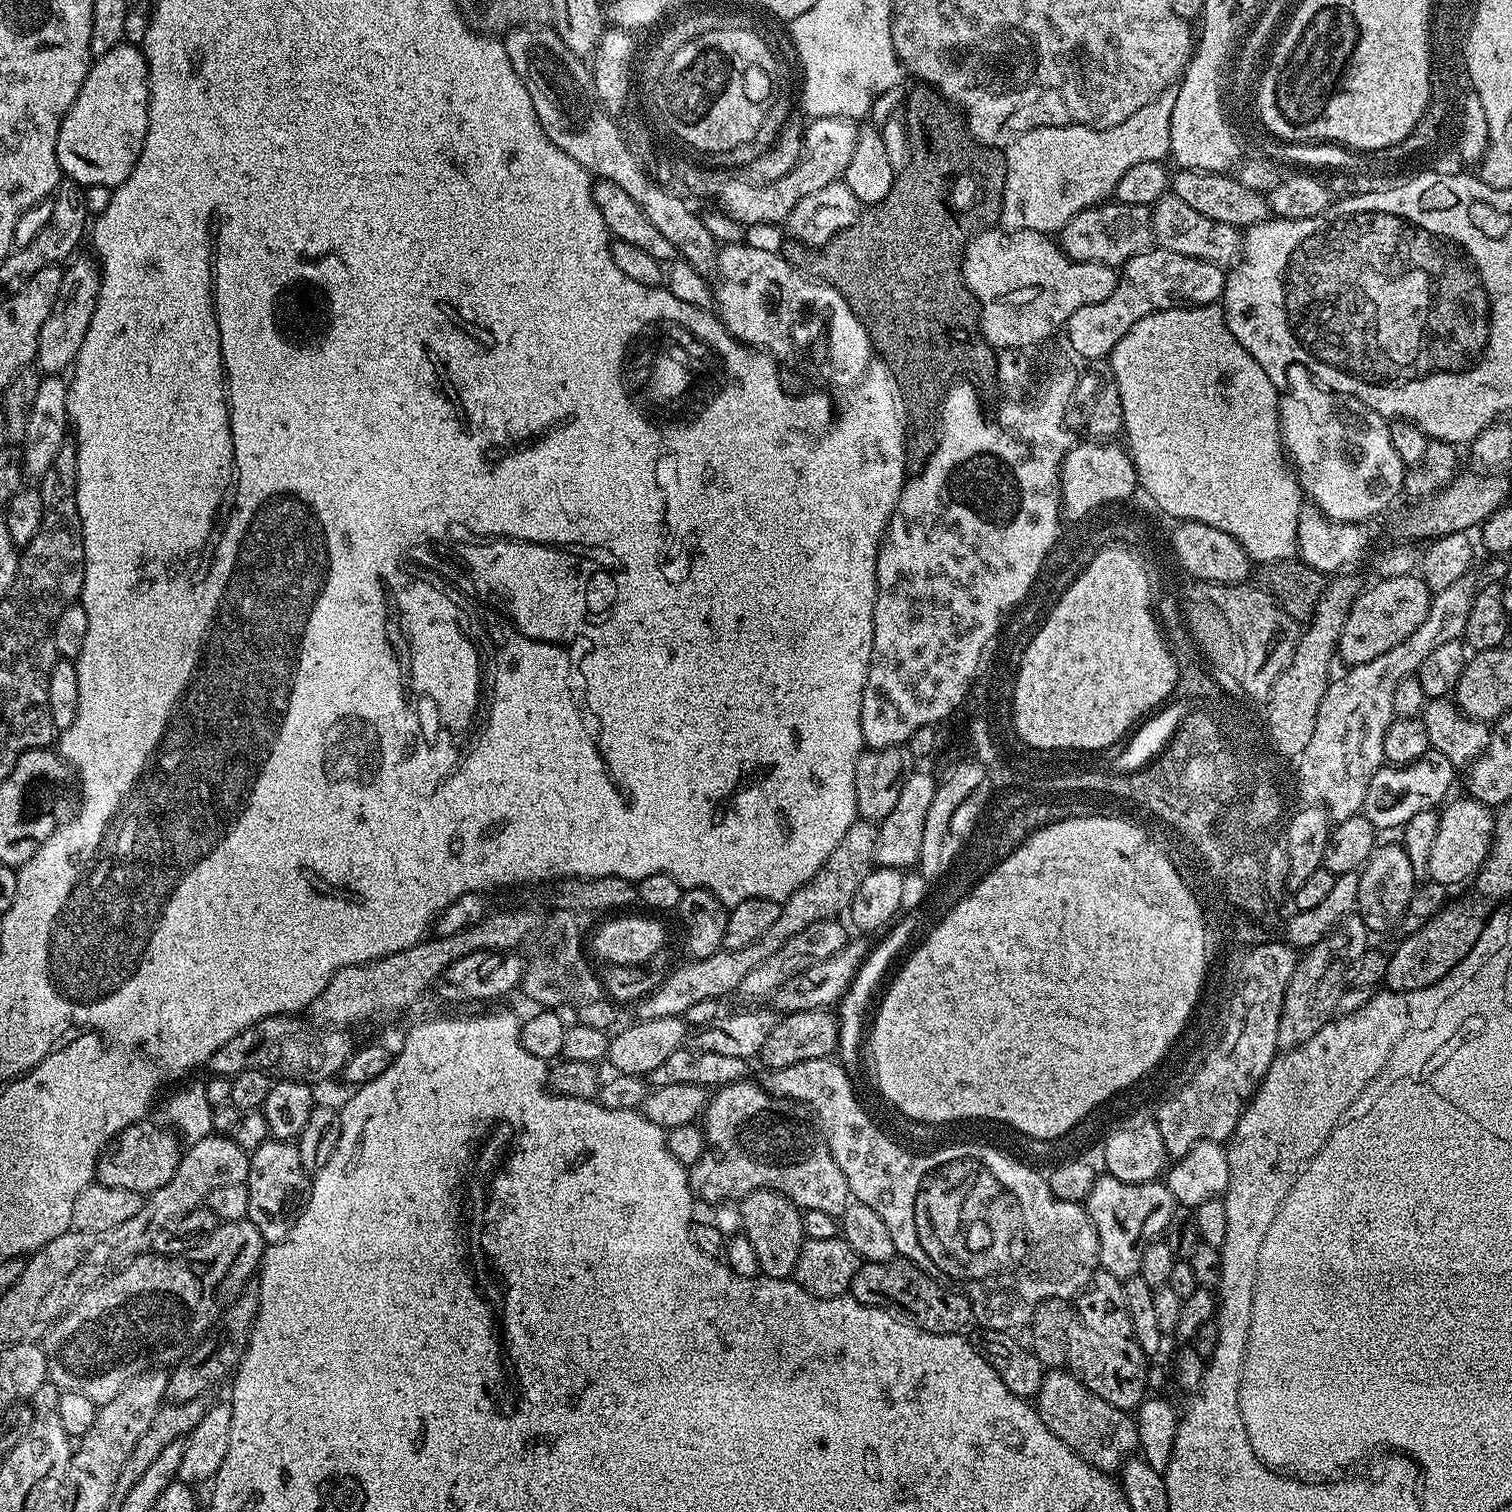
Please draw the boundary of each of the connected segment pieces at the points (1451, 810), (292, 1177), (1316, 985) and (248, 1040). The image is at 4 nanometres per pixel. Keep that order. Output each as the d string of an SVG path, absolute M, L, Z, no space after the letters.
M1471 798L1463 799L1449 799L1439 809L1438 834L1428 855L1428 876L1433 884L1453 886L1452 884L1460 884L1463 880L1471 881L1484 865L1488 849L1492 847L1494 816L1489 805Z
M269 1138L252 1151L248 1158L250 1206L247 1219L258 1226L265 1245L282 1242L290 1234L294 1222L304 1212L310 1191L310 1173L302 1166L302 1154L291 1140Z
M1359 914L1347 916L1324 939L1297 959L1294 974L1288 980L1282 1014L1278 1018L1277 1049L1297 1048L1337 1015L1336 1007L1344 996L1344 987L1353 983L1358 958L1370 946L1370 933Z
M295 1015L271 1016L239 1032L226 1046L214 1050L206 1068L209 1073L229 1078L246 1070L261 1068L276 1080L297 1080L319 1086L331 1076L339 1077L344 1064L353 1054L351 1031L331 1026L313 1026L307 1019L296 1020Z

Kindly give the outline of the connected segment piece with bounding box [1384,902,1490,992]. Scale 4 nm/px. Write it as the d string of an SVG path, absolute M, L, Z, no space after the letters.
M1445 903L1440 912L1430 918L1430 922L1409 931L1408 937L1397 946L1396 953L1391 953L1384 975L1387 991L1409 992L1434 986L1434 982L1446 978L1446 974L1450 974L1450 970L1458 966L1458 962L1462 962L1462 958L1466 958L1470 950L1474 950L1474 942L1478 942L1482 934L1490 908L1484 904L1452 903Z

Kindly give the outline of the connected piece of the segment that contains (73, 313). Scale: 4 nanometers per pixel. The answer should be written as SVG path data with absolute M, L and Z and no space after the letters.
M75 260L64 268L58 298L46 322L42 322L42 330L38 334L38 350L34 364L44 374L64 374L75 364L78 350L82 350L82 338L86 338L86 330L90 330L90 318L94 318L94 306L98 306L100 274L97 261Z

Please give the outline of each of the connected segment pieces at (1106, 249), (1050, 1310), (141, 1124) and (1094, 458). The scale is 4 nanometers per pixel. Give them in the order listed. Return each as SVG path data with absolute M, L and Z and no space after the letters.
M1101 202L1083 208L1077 216L1070 218L1058 233L1060 248L1072 260L1098 262L1119 269L1130 258L1153 247L1152 214L1149 206L1130 206L1115 202Z
M1050 1298L1046 1302L1042 1302L1034 1310L1030 1327L1034 1332L1034 1350L1032 1353L1038 1358L1040 1364L1045 1369L1048 1369L1042 1378L1042 1386L1036 1391L1034 1397L1036 1413L1040 1415L1042 1422L1046 1422L1048 1429L1059 1440L1066 1442L1066 1446L1070 1446L1070 1450L1074 1450L1074 1454L1078 1454L1083 1458L1091 1468L1097 1468L1099 1472L1109 1474L1119 1473L1125 1461L1137 1451L1139 1436L1138 1430L1136 1429L1136 1422L1125 1409L1119 1408L1118 1406L1110 1406L1110 1402L1106 1402L1106 1398L1094 1394L1071 1371L1063 1368L1067 1363L1068 1355L1068 1330L1070 1327L1069 1301Z
M147 1119L132 1123L130 1126L124 1127L107 1144L96 1164L97 1183L105 1185L107 1188L117 1187L132 1190L146 1196L170 1182L182 1155L182 1146L178 1144L175 1133L172 1135L168 1132L161 1132L162 1128L157 1123L154 1124Z
M1077 443L1069 448L1060 463L1060 510L1065 521L1080 520L1103 504L1116 504L1138 488L1136 467L1123 443L1088 443L1092 444Z

